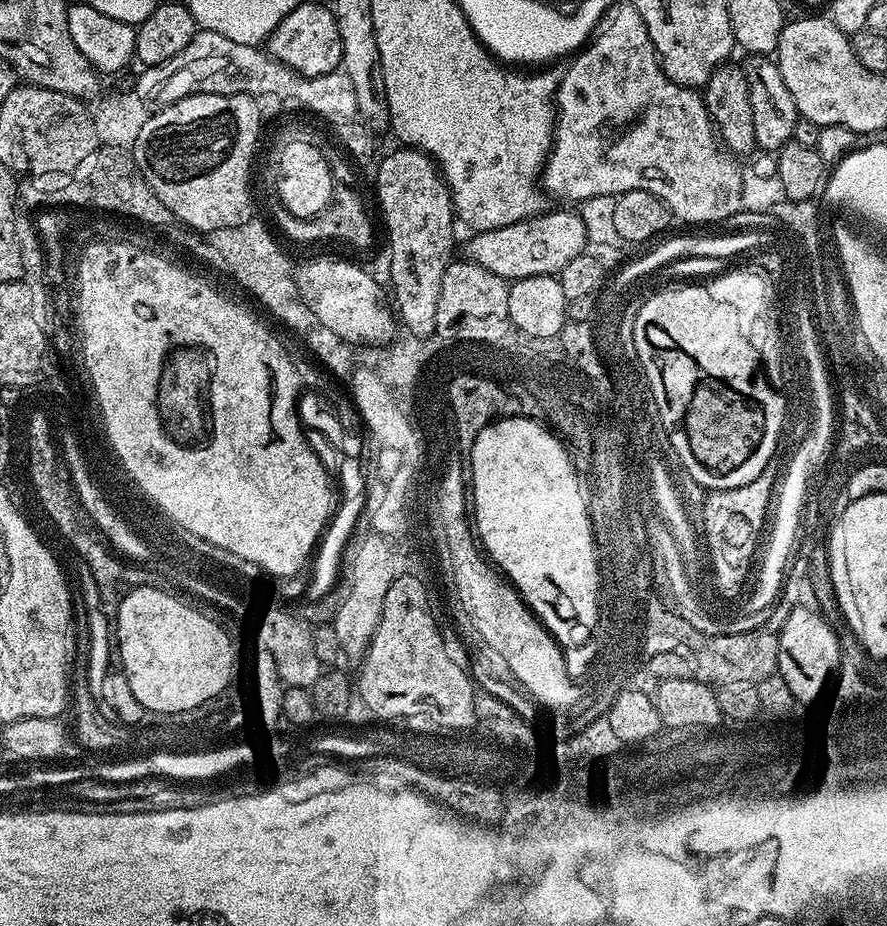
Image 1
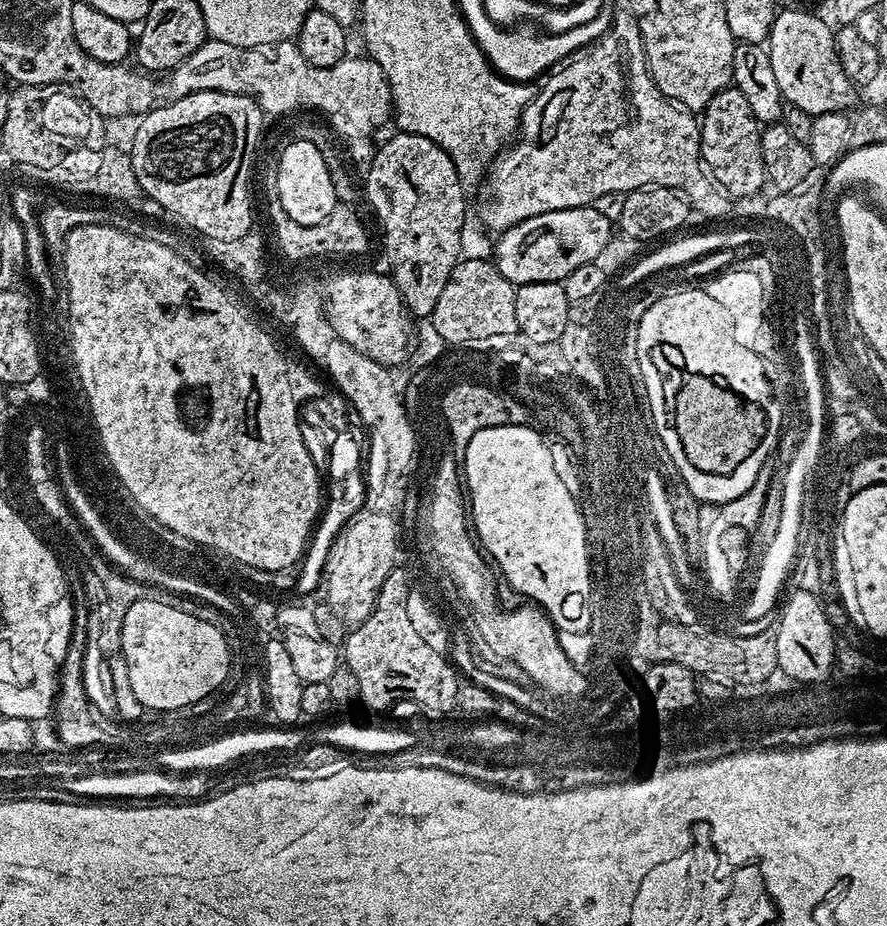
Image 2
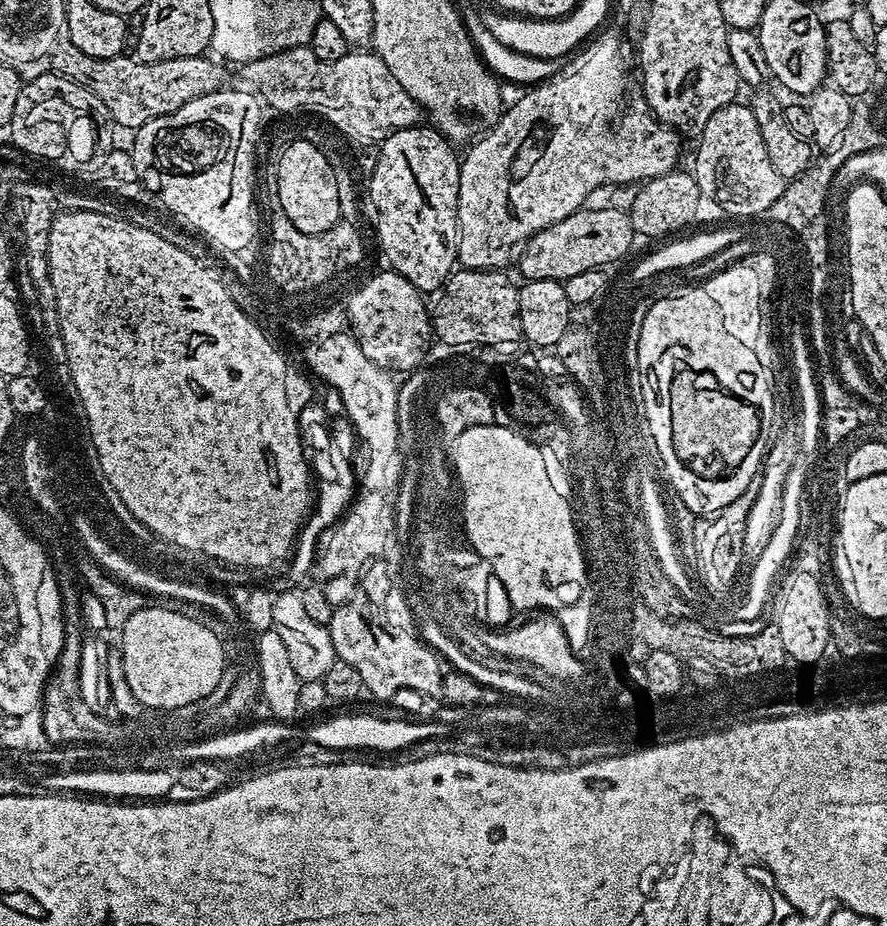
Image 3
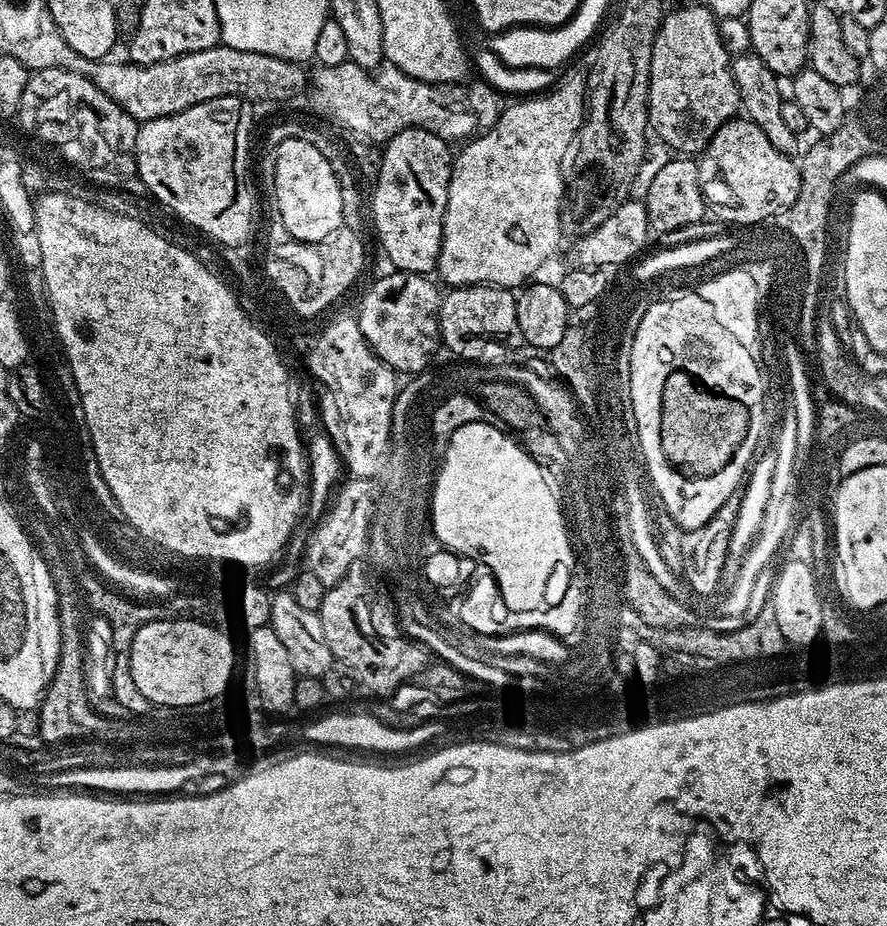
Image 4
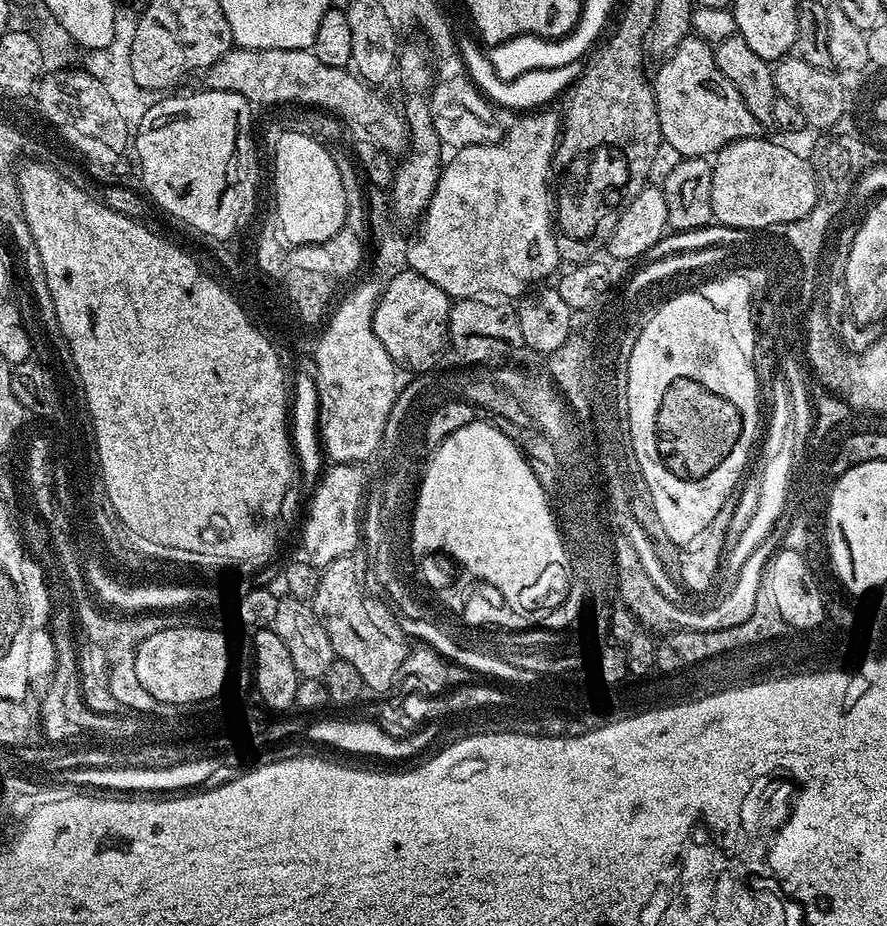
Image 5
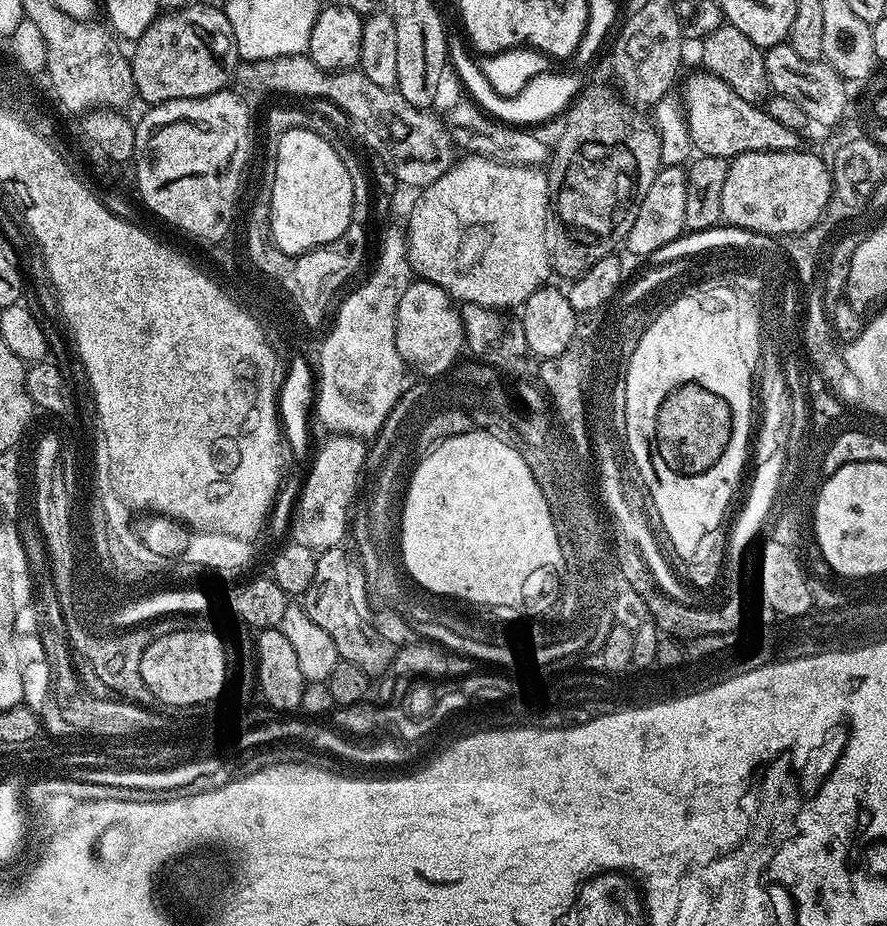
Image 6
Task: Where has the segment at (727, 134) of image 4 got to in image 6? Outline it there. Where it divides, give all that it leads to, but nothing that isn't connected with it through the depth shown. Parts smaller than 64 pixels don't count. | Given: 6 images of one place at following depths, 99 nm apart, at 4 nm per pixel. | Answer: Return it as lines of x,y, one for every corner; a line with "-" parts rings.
747,152
728,160
726,183
722,186
722,220
744,232
764,233
779,238
810,230
820,220
832,196
833,175
826,160
812,152

